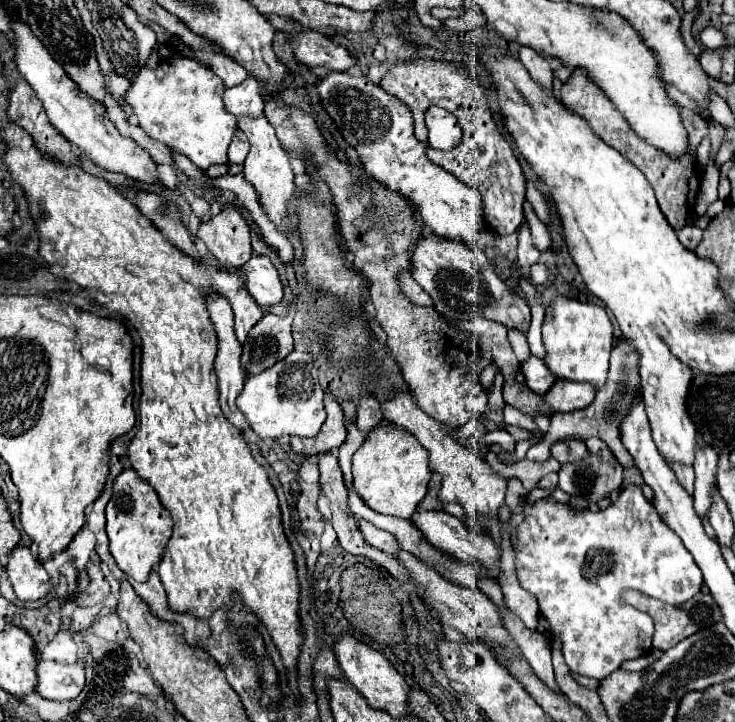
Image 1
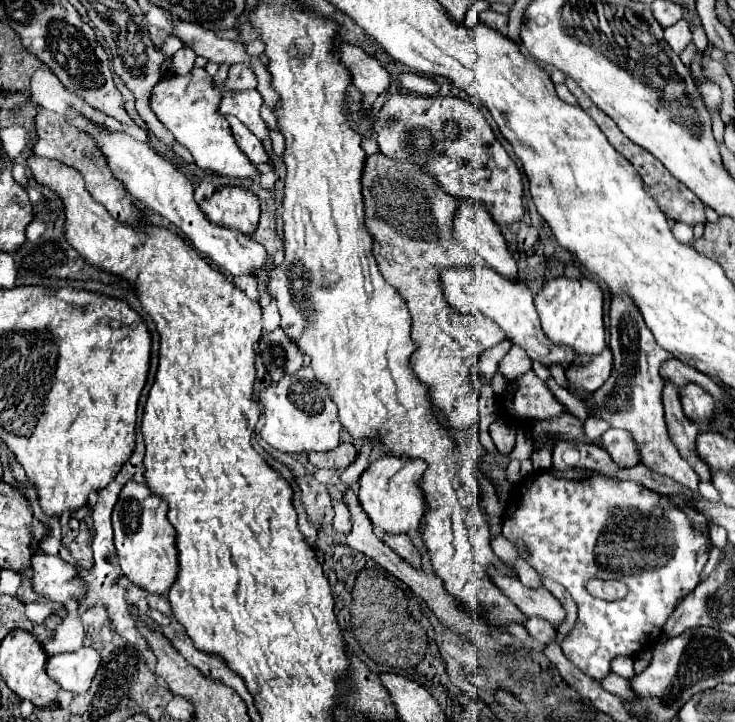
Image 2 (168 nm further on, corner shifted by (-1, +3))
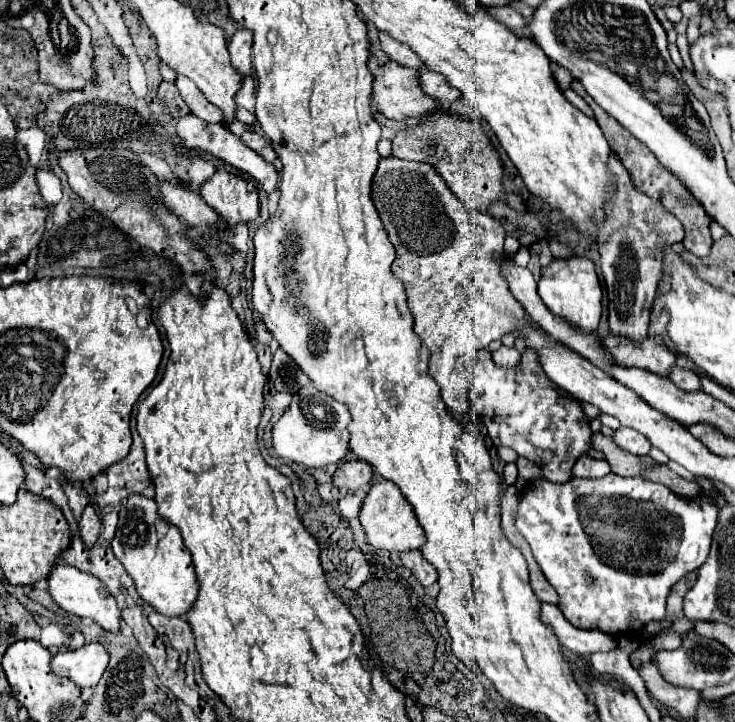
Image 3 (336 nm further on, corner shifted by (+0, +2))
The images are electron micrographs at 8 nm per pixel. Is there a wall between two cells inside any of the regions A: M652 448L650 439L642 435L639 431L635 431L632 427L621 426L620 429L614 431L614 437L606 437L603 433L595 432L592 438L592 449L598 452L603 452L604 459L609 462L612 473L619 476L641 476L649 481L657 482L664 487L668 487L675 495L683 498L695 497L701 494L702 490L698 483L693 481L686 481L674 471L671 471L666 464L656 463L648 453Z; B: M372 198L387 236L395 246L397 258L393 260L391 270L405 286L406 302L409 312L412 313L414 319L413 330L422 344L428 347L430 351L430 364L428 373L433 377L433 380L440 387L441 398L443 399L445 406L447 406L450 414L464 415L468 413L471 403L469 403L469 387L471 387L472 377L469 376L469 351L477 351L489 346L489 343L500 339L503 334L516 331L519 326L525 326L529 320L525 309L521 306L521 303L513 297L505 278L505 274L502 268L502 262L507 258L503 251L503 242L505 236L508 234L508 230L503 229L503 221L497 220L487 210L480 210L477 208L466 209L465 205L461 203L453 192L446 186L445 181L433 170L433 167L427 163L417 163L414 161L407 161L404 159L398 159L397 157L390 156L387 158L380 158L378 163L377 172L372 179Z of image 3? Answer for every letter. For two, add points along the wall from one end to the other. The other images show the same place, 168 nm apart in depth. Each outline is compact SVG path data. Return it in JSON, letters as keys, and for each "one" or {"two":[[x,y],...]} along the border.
{"A":{"two":[[611,438],[625,450],[629,450],[634,454],[647,454]]},"B":"one"}

